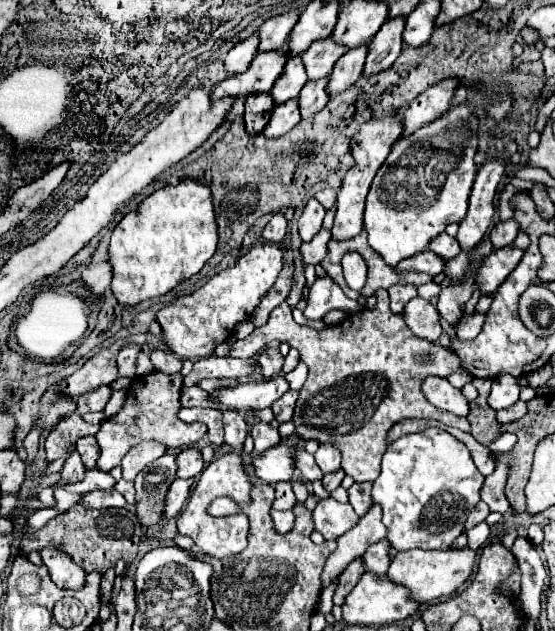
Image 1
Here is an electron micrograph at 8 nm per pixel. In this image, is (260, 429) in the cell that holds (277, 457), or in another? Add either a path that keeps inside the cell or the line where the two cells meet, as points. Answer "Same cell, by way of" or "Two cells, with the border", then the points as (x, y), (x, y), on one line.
Two cells, with the border (255, 454), (260, 455), (263, 454), (263, 451), (271, 450), (271, 447), (279, 446), (279, 443), (281, 443), (282, 440)

